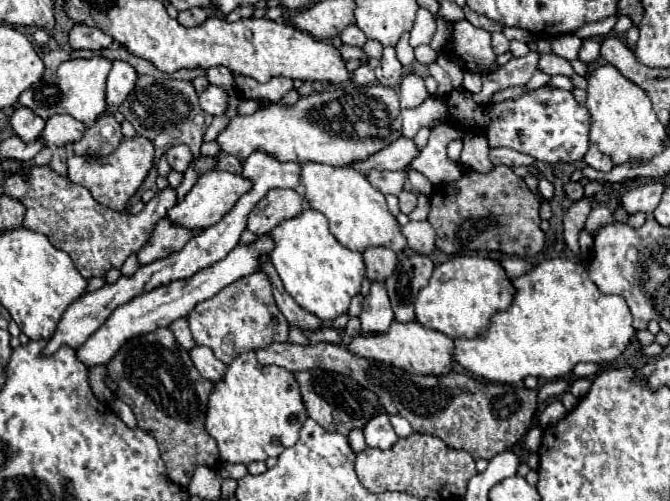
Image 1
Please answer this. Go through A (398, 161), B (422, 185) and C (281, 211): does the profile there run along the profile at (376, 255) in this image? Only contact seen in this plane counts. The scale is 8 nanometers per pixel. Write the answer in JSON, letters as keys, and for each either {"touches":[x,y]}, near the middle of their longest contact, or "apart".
{"A":"apart","B":"apart","C":"apart"}

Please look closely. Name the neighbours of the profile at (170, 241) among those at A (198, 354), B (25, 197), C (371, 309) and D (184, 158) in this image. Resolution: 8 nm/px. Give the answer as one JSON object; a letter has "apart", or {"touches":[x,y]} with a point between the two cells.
{"A":"apart","B":{"touches":[150,233]},"C":"apart","D":"apart"}

